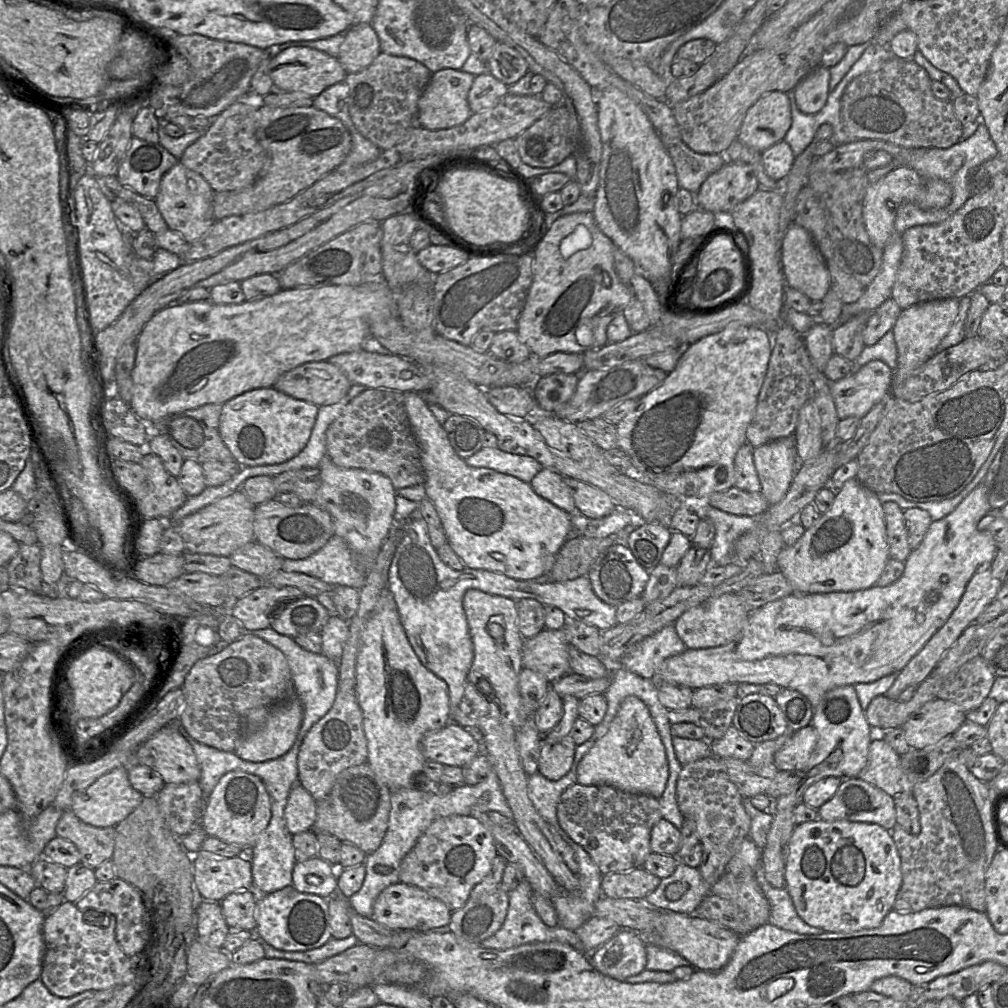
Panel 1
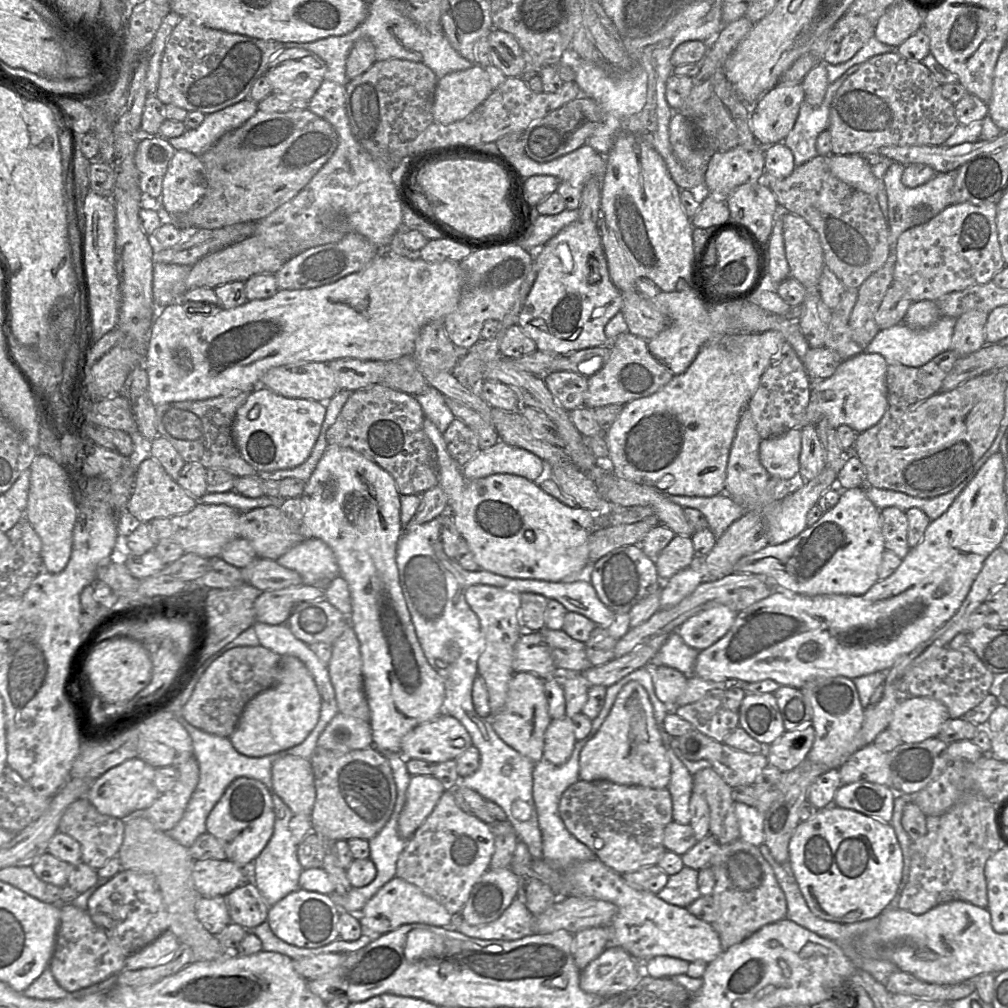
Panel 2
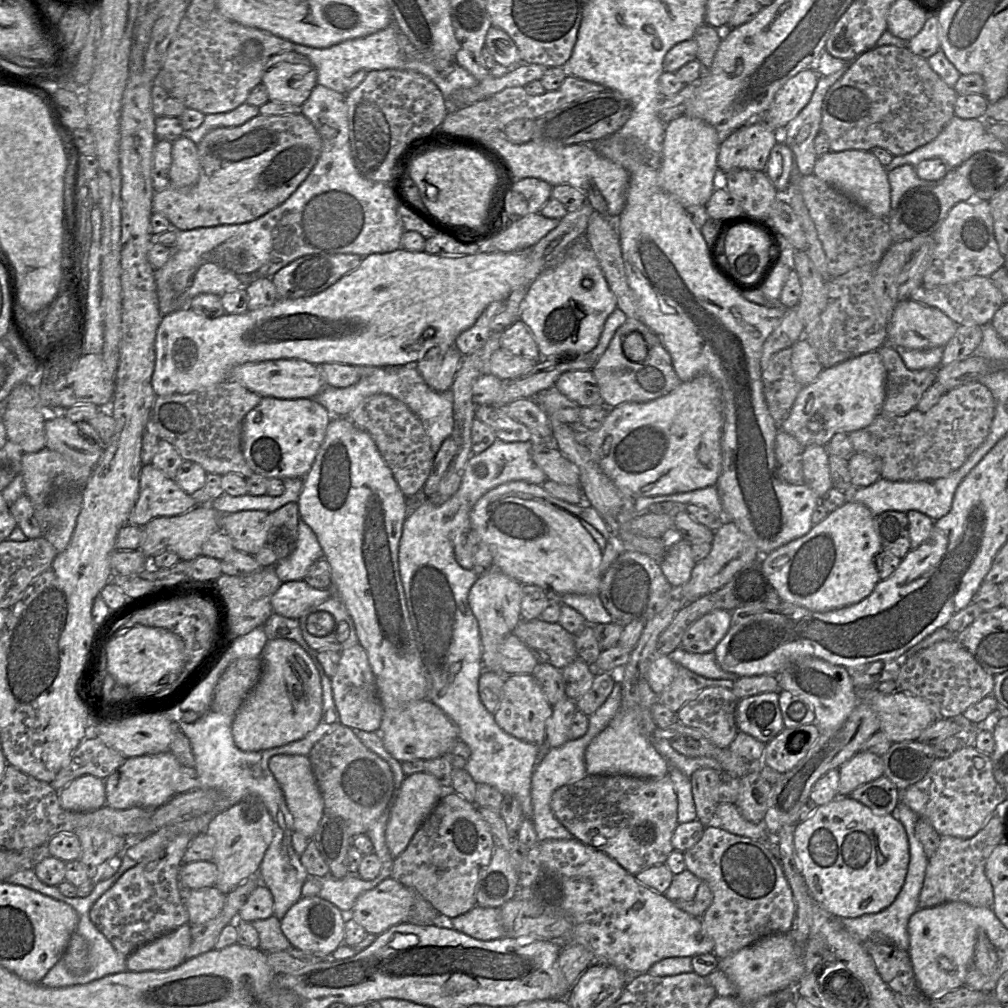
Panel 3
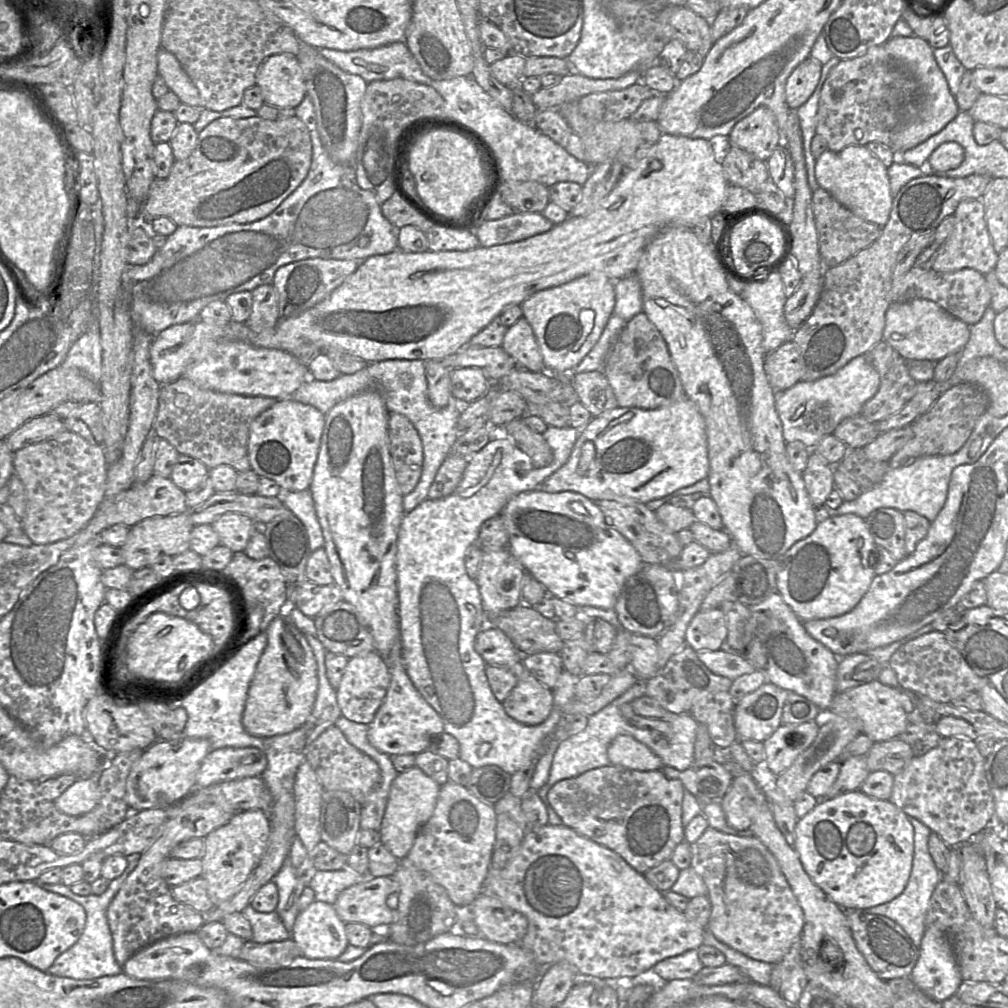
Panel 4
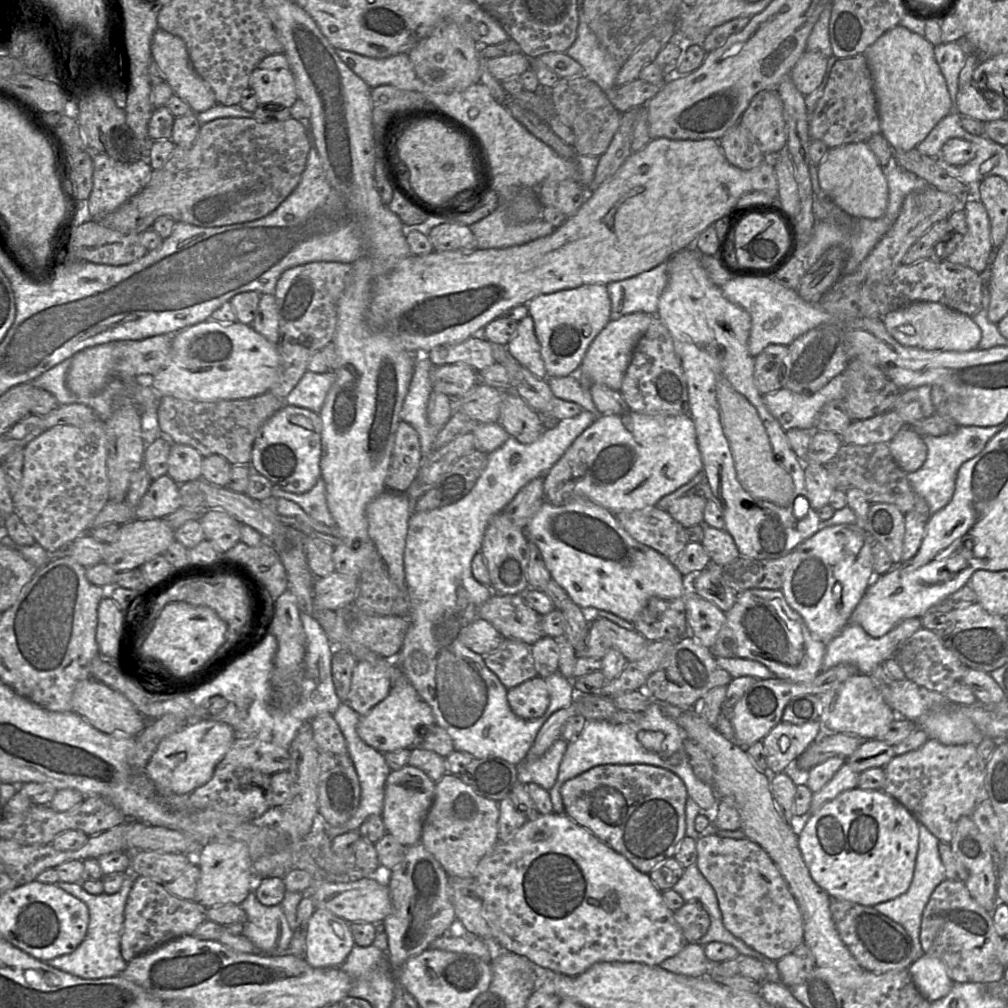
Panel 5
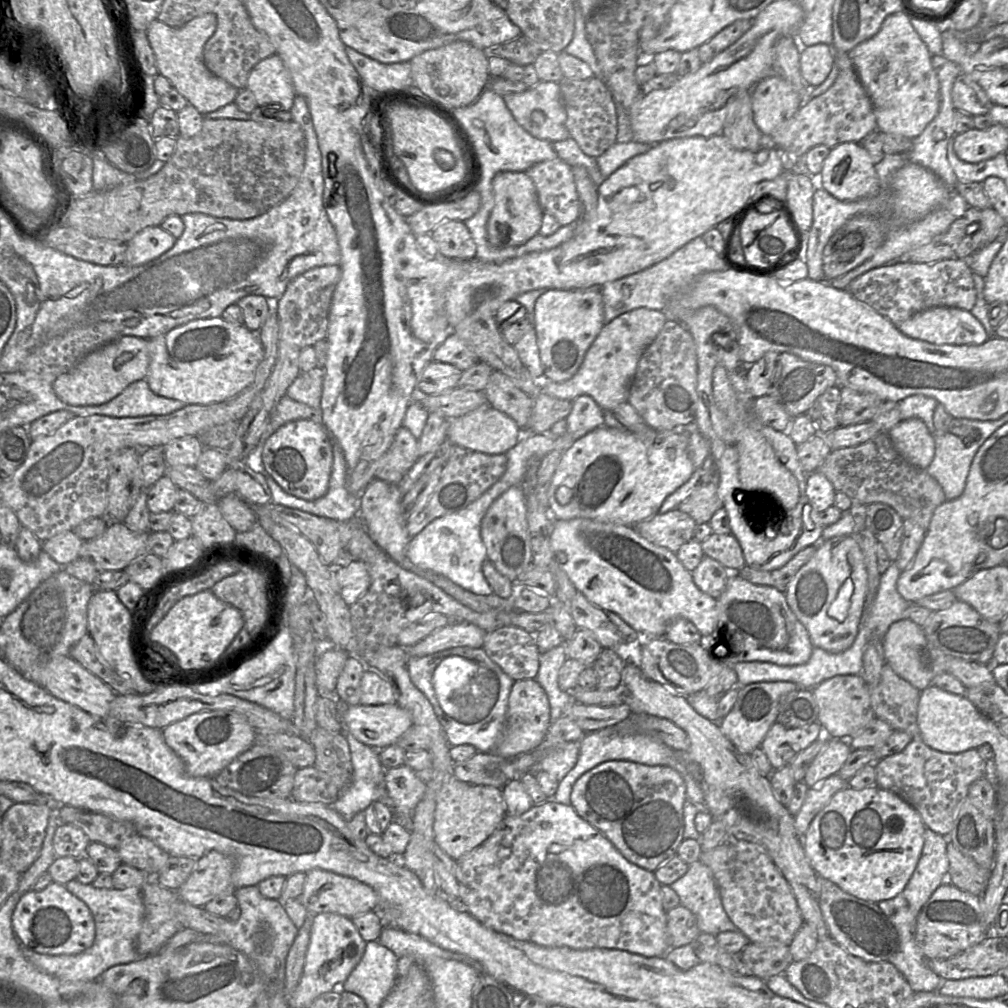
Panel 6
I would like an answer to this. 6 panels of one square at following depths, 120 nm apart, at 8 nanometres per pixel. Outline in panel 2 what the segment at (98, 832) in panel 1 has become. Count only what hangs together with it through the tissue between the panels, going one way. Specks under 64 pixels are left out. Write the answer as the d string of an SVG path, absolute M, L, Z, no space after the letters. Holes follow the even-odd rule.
M81 797L65 810L58 825L58 832L74 838L81 846L81 861L97 871L108 860L117 856L123 843L124 828L124 820L99 813L85 797Z

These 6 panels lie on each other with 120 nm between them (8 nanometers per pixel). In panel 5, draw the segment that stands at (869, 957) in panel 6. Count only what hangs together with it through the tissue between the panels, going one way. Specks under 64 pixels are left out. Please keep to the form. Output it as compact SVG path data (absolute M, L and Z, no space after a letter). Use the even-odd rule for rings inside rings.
M832 897L830 911L838 934L861 968L883 974L908 969L913 961L913 945L905 929L874 907Z

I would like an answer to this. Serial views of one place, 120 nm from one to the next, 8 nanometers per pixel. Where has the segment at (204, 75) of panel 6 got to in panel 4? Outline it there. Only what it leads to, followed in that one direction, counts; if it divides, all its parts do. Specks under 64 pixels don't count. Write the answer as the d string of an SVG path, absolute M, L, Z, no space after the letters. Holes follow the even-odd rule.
M163 48L158 51L157 71L168 89L177 95L181 103L202 109L198 89L192 83L177 58Z

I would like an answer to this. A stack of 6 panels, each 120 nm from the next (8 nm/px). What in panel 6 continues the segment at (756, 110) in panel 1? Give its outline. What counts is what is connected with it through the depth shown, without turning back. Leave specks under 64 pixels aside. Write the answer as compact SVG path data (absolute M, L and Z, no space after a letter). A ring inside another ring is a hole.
M818 43L802 47L800 52L800 73L808 87L820 85L829 75L833 56L830 46Z

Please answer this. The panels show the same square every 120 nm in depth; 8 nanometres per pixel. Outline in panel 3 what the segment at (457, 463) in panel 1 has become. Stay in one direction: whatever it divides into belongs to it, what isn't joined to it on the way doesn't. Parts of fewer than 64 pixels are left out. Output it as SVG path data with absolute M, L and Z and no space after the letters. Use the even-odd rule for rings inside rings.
M525 481L507 482L485 493L476 502L470 512L470 529L476 531L482 540L488 545L493 556L494 568L517 580L522 585L530 584L541 587L548 593L548 600L550 597L557 597L559 599L562 595L568 593L598 594L603 574L622 550L620 547L620 540L611 532L600 513L594 507L588 503L582 503L580 505L568 503L552 496L542 485L532 484Z

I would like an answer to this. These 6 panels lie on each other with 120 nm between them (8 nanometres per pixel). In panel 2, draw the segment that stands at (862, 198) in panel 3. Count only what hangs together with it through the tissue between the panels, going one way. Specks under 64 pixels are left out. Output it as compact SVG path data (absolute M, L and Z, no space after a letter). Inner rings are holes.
M830 154L827 157L831 173L849 186L874 197L884 189L882 179L874 176L872 166L863 155Z

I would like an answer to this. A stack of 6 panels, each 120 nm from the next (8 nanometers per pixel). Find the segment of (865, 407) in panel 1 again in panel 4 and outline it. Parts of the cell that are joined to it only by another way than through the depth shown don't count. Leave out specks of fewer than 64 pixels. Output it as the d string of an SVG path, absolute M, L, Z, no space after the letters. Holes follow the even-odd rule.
M860 355L832 375L814 381L799 381L782 392L776 392L775 407L785 442L800 441L808 449L814 449L845 418L860 415L863 405L876 394L879 386L877 370L867 355Z

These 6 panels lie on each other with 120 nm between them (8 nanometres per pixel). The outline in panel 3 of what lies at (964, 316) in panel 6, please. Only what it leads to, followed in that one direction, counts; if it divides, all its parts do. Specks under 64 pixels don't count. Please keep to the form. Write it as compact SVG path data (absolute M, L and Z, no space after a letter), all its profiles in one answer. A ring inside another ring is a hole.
M905 299L898 301L888 325L887 340L889 345L901 346L910 350L926 350L945 347L954 336L958 324L938 308Z

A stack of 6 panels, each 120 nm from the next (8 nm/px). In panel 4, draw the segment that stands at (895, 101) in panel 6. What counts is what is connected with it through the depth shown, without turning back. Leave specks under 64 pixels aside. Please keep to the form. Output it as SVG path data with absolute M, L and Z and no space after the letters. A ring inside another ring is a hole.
M891 37L884 44L885 51L894 64L907 70L918 84L918 92L912 101L900 107L899 129L892 134L891 149L902 153L941 131L960 111L948 82L934 57L934 49L927 40L912 37Z

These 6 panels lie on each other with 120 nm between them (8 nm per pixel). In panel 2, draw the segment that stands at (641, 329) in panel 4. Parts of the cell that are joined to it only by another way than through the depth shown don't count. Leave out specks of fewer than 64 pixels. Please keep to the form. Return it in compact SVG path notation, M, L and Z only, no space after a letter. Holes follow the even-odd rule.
M629 331L616 337L610 346L612 352L608 362L599 372L588 378L585 407L594 410L610 404L626 405L633 400L654 394L675 376L666 364L653 356L647 340Z

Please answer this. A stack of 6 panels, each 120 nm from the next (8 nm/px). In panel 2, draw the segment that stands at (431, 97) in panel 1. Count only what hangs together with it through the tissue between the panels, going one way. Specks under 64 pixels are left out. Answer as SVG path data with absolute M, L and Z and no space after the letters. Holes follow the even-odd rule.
M473 64L470 68L444 75L437 81L434 92L432 116L434 123L448 125L464 119L493 91L485 68Z

